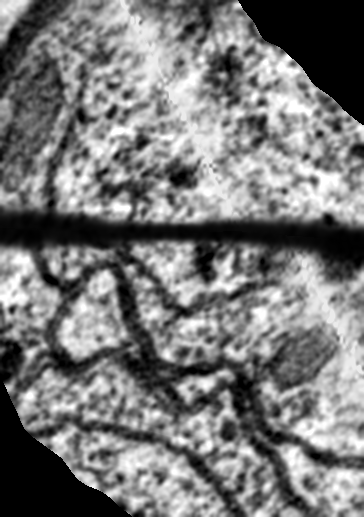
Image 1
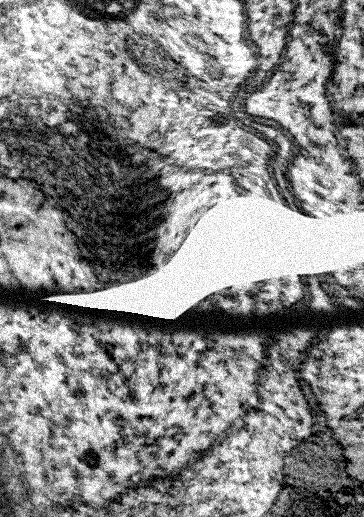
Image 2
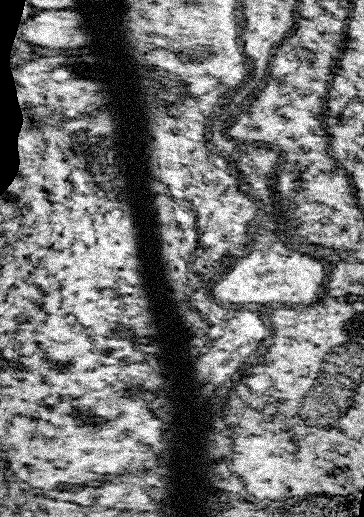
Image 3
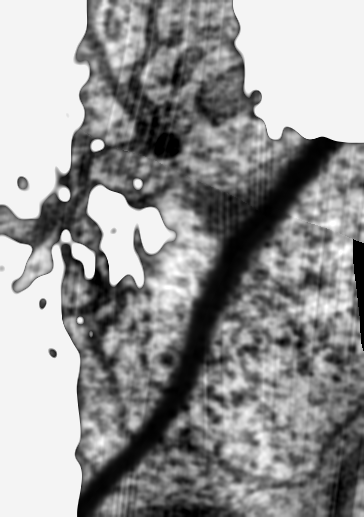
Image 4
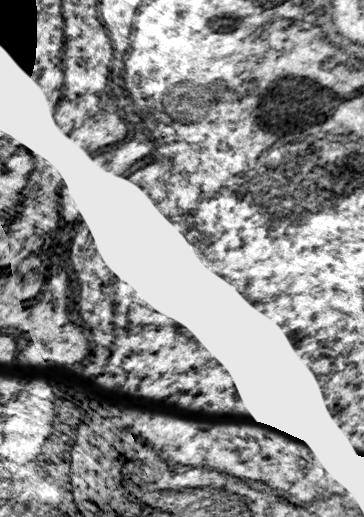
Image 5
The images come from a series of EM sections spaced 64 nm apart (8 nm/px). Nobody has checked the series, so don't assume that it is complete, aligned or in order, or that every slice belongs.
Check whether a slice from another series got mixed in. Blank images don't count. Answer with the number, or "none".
none

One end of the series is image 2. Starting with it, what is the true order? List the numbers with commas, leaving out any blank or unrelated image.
2, 4, 3, 1, 5

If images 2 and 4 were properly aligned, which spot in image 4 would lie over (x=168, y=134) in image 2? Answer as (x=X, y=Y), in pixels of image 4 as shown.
(x=226, y=160)

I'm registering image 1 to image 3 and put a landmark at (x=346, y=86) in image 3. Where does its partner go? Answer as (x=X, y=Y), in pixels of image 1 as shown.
(x=208, y=501)

